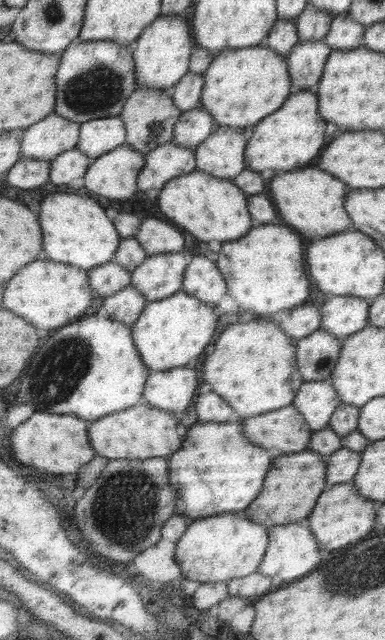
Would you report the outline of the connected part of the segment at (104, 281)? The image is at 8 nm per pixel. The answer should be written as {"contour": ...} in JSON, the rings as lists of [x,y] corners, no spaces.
{"contour":[[[106,262],[87,272],[95,297],[107,298],[131,283],[131,271],[116,262]]]}

